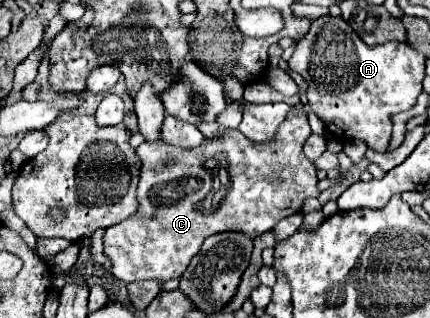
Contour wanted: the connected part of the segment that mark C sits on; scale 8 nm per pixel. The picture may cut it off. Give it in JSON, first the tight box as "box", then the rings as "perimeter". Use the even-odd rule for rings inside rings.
{"box":[104,107,318,281],"perimeter":[[[292,107],[278,127],[276,135],[268,143],[254,143],[244,139],[236,129],[224,129],[220,137],[206,139],[200,149],[180,149],[164,141],[142,143],[136,153],[142,161],[138,201],[140,207],[132,219],[112,225],[104,233],[104,253],[112,261],[112,273],[124,281],[168,281],[180,279],[186,271],[190,259],[200,251],[206,237],[222,231],[240,231],[248,237],[258,237],[272,231],[278,221],[294,213],[302,213],[304,201],[308,197],[318,197],[316,167],[302,153],[302,139],[310,135],[308,115],[302,107]]]}

